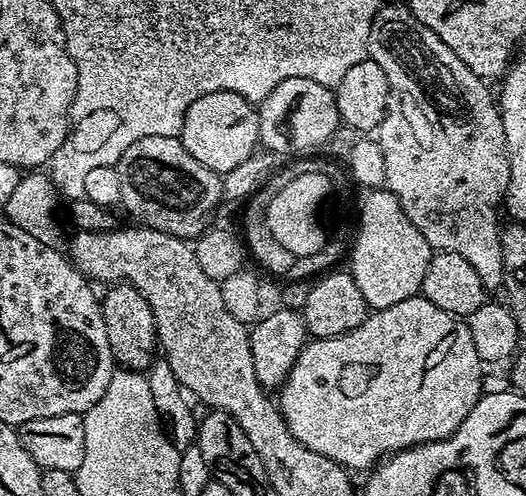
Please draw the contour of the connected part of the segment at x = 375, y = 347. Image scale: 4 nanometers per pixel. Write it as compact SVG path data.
M417 294L389 308L375 309L362 326L346 334L329 340L309 339L279 389L278 407L302 446L349 470L368 470L389 454L452 436L480 400L483 367L467 323Z

